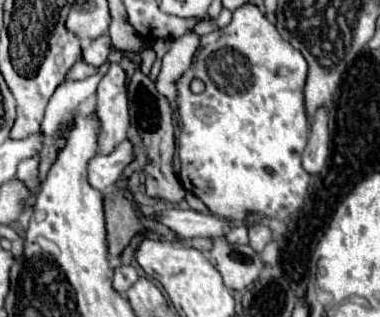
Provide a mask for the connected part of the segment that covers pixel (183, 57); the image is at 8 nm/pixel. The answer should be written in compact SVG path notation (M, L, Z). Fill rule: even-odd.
M187 33L179 39L173 41L171 49L165 53L163 57L163 65L161 65L161 73L157 79L157 89L159 93L163 93L171 103L177 95L175 91L175 81L181 77L181 73L191 65L193 55L199 47L199 35L195 33Z

